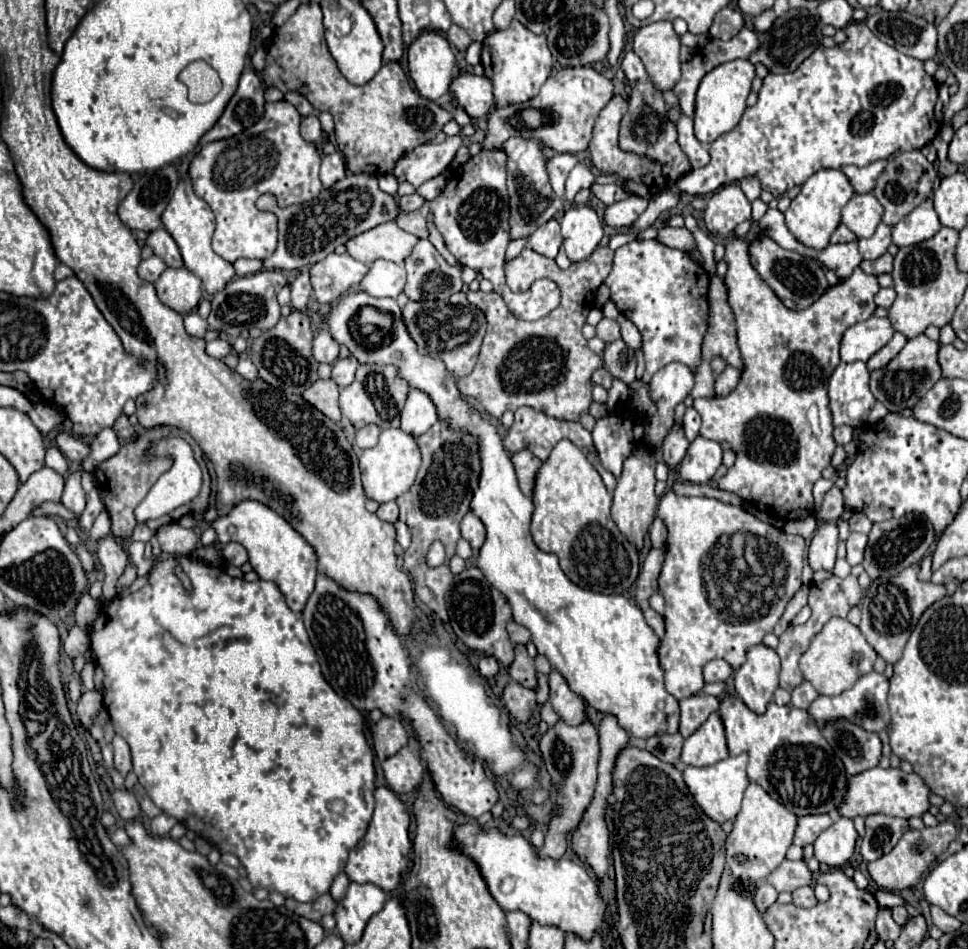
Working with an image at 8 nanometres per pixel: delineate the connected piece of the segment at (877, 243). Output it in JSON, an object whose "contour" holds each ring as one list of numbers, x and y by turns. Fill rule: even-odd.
{"contour":[[879,223,877,231,869,239,859,239,859,251,863,259,879,259,883,253,887,253,887,247,891,245,891,227,885,223]]}

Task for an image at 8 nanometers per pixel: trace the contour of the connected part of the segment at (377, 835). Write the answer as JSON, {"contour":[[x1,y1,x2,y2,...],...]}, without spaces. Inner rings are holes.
{"contour":[[389,787,375,789,375,813,369,823,365,837,361,839,359,847,349,853,349,861,345,873,355,883,373,883,381,887,385,893,397,889,403,879,403,873,409,865,411,853,411,839,409,839,409,813,399,797]]}

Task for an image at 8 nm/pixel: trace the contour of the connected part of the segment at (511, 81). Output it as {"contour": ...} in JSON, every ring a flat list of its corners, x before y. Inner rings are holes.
{"contour":[[513,19,509,29,493,31,491,35,487,35,487,39,483,41,481,65,485,69,485,75,493,83,495,105,507,107,511,103,525,103,527,99,533,99,535,95,539,95,541,85,551,75,553,57,547,49,545,35,535,35,527,27,523,27,517,19]]}

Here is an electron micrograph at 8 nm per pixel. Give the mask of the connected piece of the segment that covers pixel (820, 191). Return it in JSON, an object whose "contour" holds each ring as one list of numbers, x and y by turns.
{"contour":[[821,169,815,175,811,175,799,195,791,201,789,209,785,211,785,221,789,231,795,235,797,241,801,241,803,245,811,247,811,249,825,249,829,245,829,237,835,231,835,227,841,223,841,209,845,207,845,203,853,197,853,187,847,179,847,175,839,169]]}

